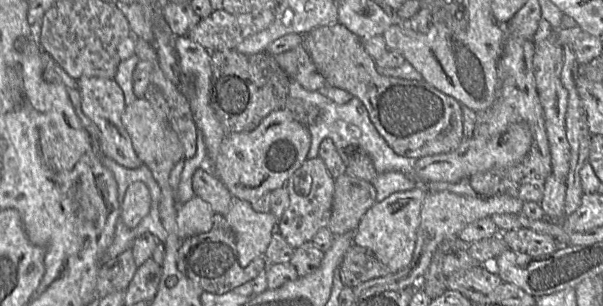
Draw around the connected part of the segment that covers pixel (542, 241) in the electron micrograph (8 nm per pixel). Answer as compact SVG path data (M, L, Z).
M526 227L501 231L501 234L510 250L532 257L545 257L560 248L559 243L550 235Z

